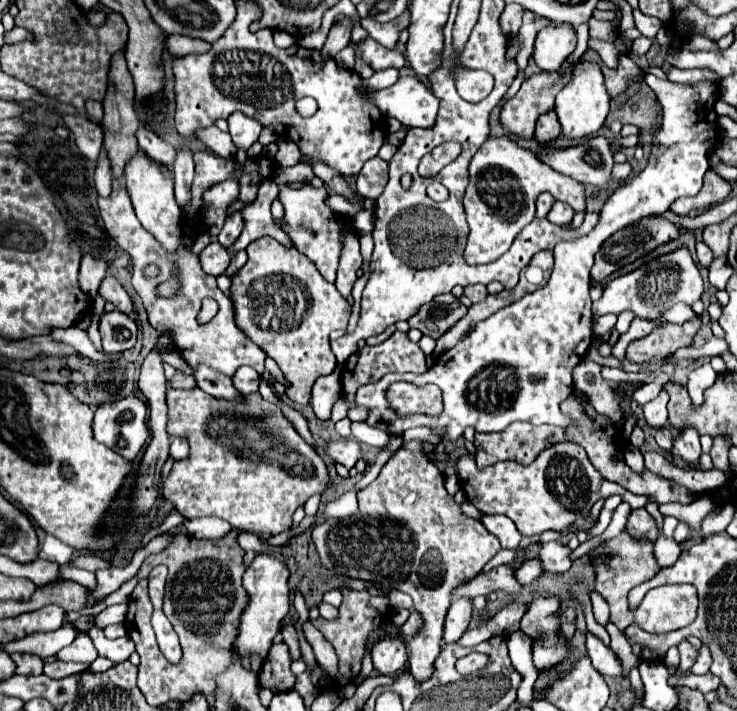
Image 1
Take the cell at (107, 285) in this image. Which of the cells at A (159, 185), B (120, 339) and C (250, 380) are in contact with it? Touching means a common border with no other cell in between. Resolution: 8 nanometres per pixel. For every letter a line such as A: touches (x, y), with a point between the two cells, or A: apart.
A: apart
B: touches (121, 312)
C: apart

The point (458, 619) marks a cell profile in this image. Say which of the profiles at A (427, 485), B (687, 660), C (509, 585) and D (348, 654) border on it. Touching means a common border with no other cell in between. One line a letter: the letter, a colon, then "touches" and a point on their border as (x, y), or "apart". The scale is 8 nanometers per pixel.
A: touches (443, 622)
B: apart
C: touches (462, 597)
D: apart

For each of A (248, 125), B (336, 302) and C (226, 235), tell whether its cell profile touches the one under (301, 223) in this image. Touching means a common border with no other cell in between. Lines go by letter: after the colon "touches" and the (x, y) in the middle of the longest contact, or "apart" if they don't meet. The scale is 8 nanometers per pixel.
A: apart
B: touches (313, 264)
C: apart

